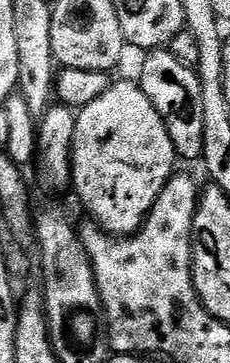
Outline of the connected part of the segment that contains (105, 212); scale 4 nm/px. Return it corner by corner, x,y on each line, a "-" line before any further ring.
113,81
94,104
86,104
77,113
71,185
74,190
76,186
77,196
101,230
113,236
137,233
172,179
176,165
170,132
135,81

